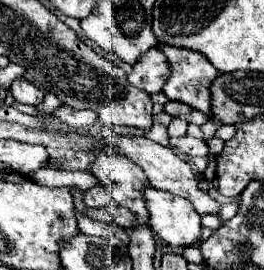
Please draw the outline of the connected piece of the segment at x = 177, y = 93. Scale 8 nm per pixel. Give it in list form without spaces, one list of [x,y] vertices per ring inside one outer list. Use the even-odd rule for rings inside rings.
[[[155,45],[169,61],[171,73],[163,85],[163,93],[167,99],[183,101],[203,113],[211,115],[209,87],[213,79],[219,75],[215,67],[203,57],[203,53],[195,53],[191,49],[179,49],[173,45]]]

